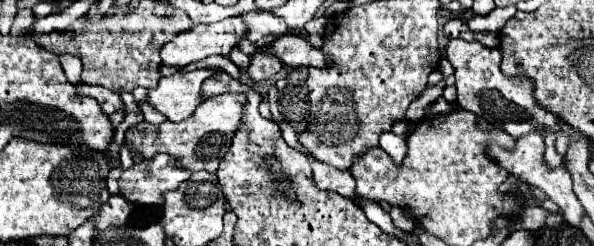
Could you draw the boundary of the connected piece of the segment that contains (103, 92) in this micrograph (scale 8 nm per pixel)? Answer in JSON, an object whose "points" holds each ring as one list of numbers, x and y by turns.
{"points":[[80,84,76,86,80,94,84,96,90,96,90,98,96,98,100,102,100,108,106,112,106,114,114,114,116,110,124,110,124,102,120,98,120,94,104,88,104,86,86,86,86,84]]}

